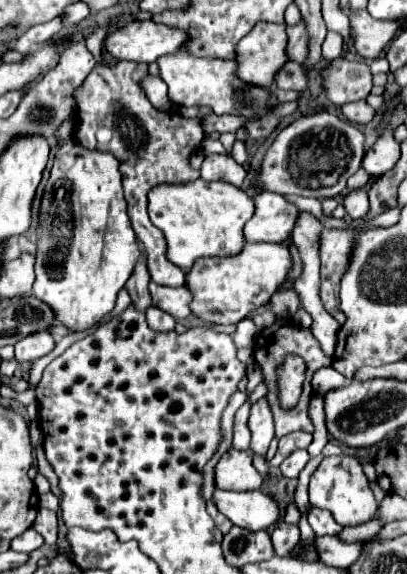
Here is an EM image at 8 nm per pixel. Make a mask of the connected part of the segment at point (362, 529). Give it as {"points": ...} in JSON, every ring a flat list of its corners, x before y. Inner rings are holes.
{"points":[[371,519,363,525,355,525,355,527,343,527,343,531,339,533,339,539,341,541,365,541,365,539,371,539,375,537,375,533,379,533,381,529,381,521,377,519]]}

